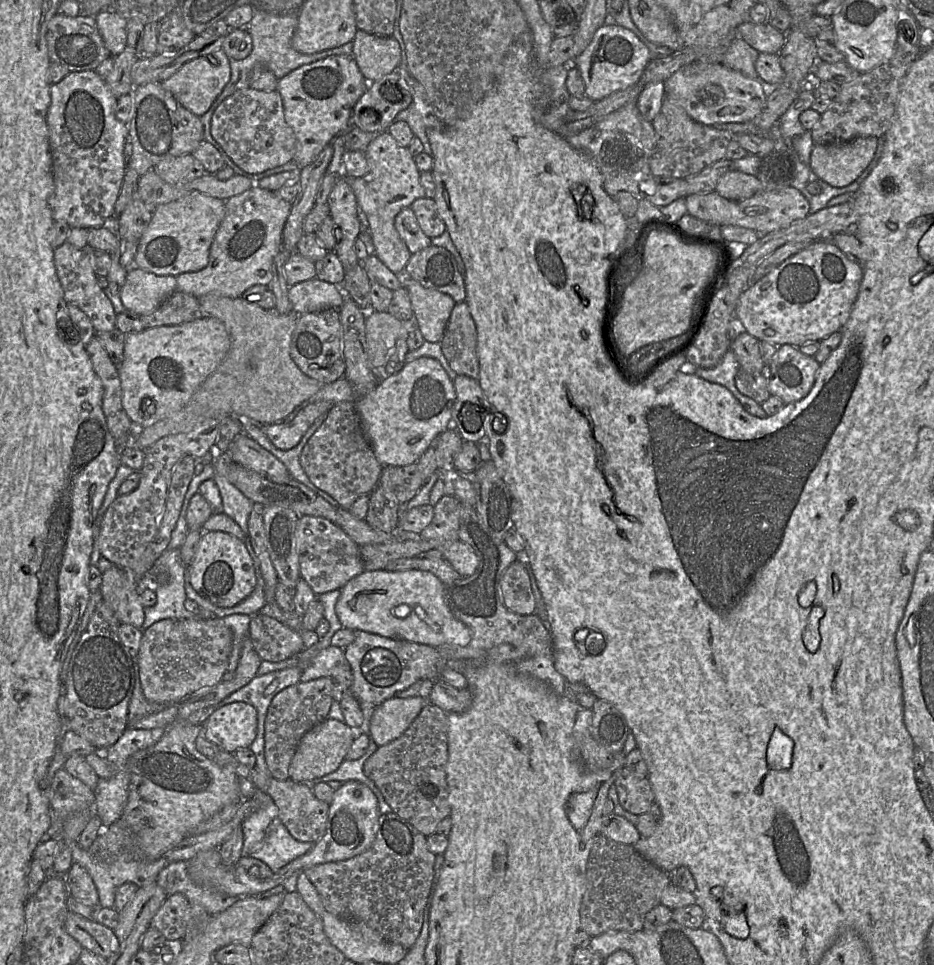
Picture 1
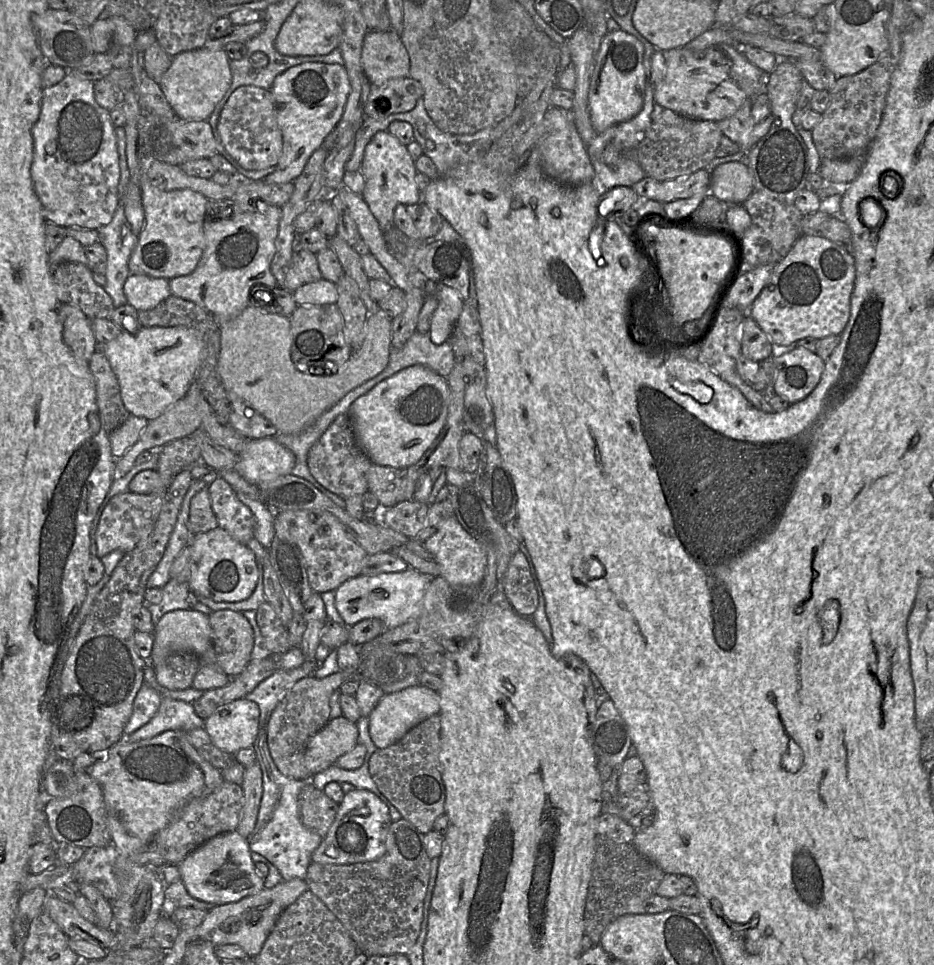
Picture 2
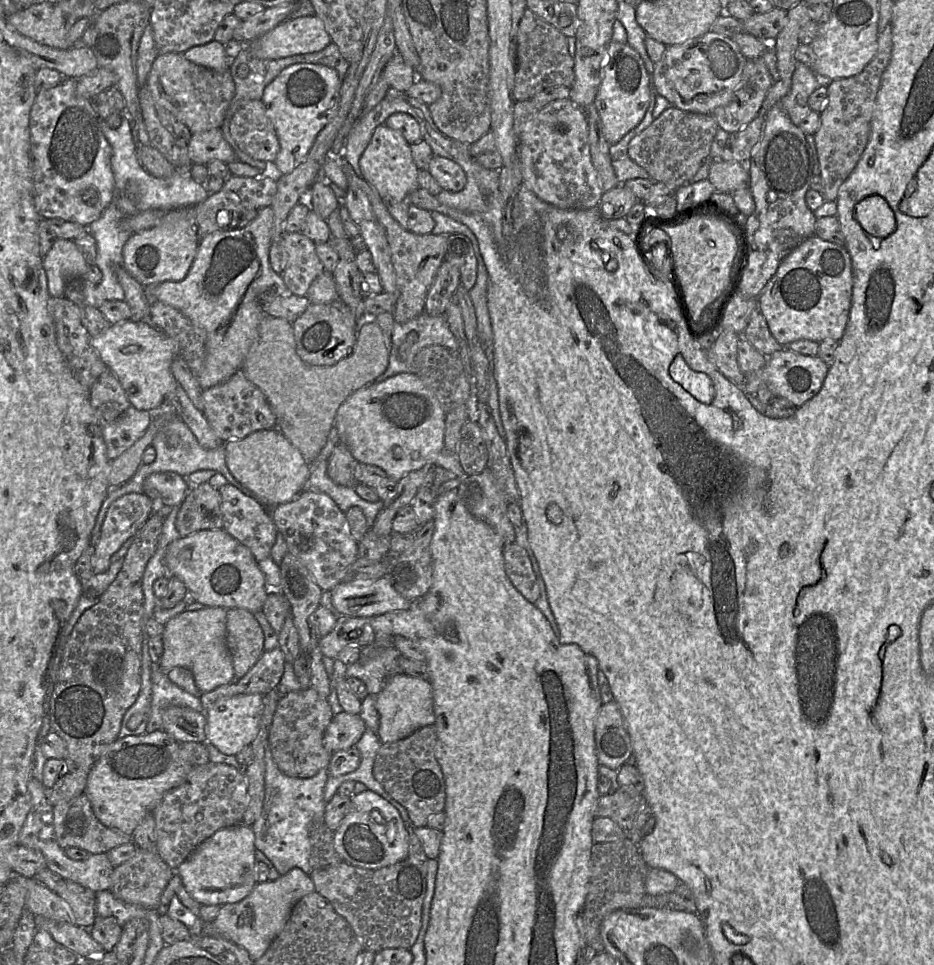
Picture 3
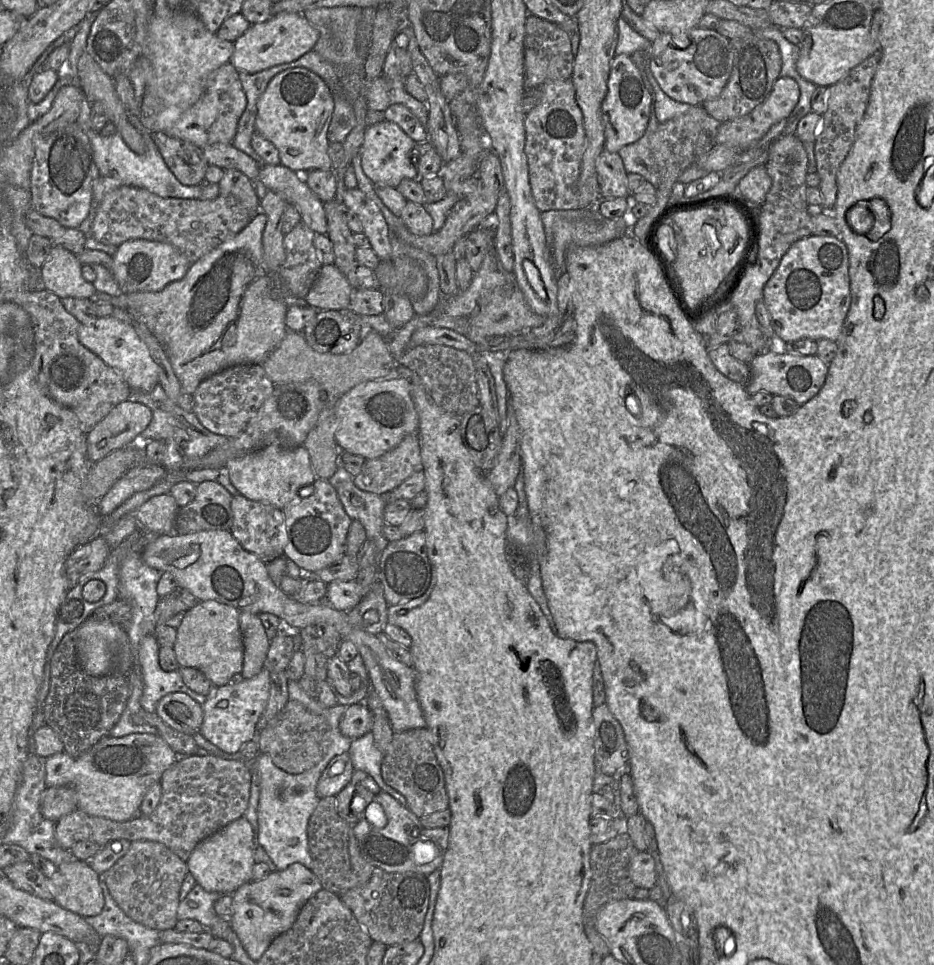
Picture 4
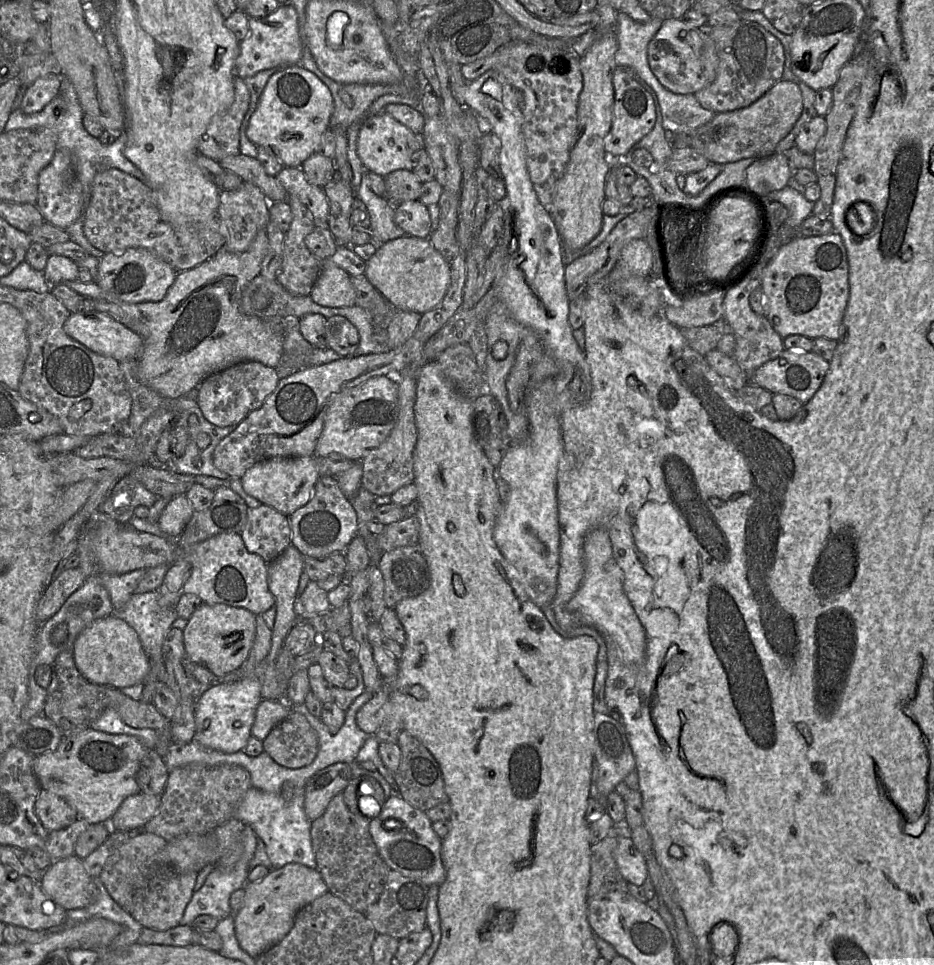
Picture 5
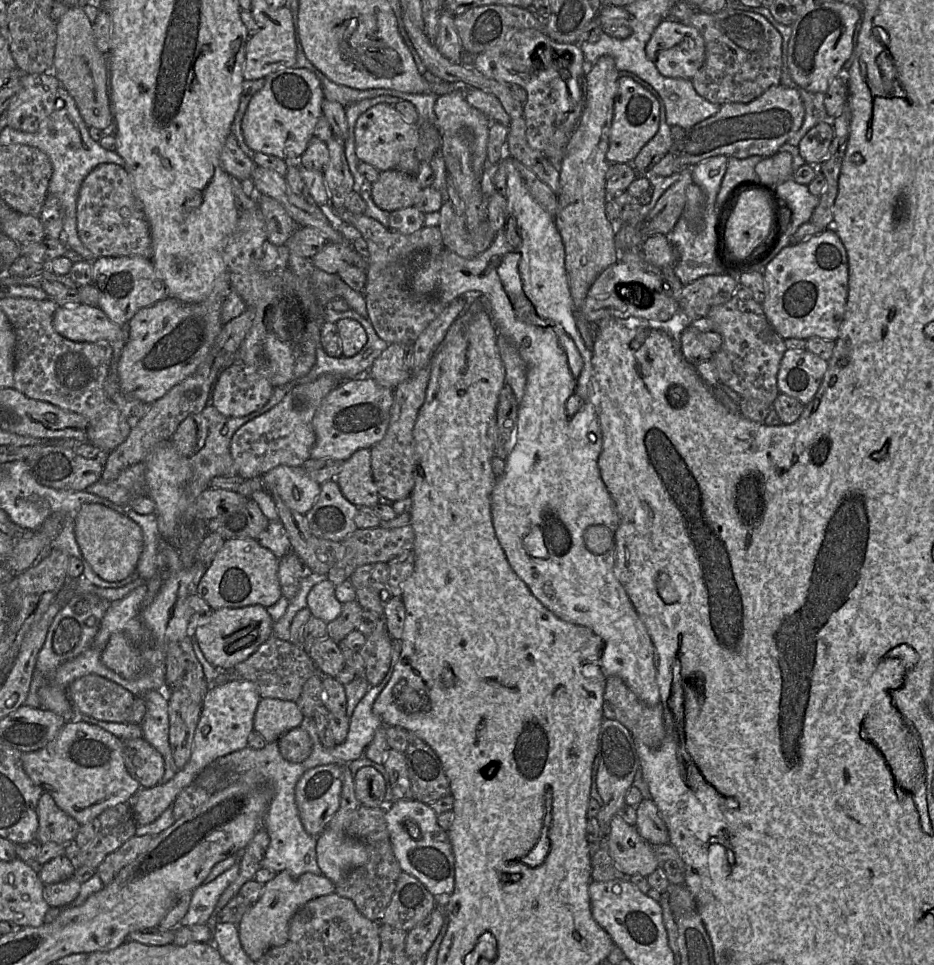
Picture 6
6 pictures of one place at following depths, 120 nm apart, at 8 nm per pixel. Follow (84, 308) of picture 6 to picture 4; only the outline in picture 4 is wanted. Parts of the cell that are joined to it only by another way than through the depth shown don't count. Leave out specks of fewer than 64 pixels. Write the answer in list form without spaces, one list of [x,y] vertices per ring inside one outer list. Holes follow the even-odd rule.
[[[99,317],[92,325],[81,324],[78,339],[107,365],[117,370],[133,392],[151,392],[159,384],[159,367],[135,329],[115,317]]]

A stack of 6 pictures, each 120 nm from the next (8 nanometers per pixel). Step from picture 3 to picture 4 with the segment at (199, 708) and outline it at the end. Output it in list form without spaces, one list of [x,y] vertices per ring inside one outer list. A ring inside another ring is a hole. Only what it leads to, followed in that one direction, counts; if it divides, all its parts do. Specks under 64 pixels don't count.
[[[155,635],[145,636],[139,646],[139,664],[143,676],[142,709],[148,713],[156,712],[159,700],[174,692],[185,693],[202,706],[207,697],[188,688],[177,670],[166,672],[160,667],[159,648]]]

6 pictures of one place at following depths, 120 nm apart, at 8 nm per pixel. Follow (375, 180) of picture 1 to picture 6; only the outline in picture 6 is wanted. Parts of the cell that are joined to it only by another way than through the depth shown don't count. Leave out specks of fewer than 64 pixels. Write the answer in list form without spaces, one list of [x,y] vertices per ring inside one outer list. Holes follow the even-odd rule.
[[[381,103],[364,112],[355,125],[355,152],[359,161],[374,166],[378,171],[395,169],[401,155],[407,150],[416,150],[419,143],[419,126],[417,123],[406,122],[394,105]]]

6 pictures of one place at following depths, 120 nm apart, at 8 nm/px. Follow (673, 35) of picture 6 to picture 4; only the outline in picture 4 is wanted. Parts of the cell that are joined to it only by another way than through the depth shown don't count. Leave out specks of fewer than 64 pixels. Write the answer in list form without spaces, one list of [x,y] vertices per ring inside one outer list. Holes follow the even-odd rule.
[[[695,27],[688,32],[688,38],[690,39],[690,45],[684,49],[680,49],[674,46],[673,38],[670,33],[660,33],[650,46],[650,69],[656,78],[658,85],[670,98],[677,102],[687,103],[690,105],[702,105],[704,101],[717,97],[726,85],[733,68],[733,51],[731,48],[730,39],[721,35],[716,30]]]

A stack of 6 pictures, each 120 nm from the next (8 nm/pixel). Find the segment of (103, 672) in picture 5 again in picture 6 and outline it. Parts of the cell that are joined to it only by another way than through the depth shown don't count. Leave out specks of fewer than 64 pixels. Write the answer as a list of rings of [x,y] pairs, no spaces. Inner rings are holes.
[[[114,633],[101,654],[101,661],[125,679],[134,678],[141,668],[139,648],[123,633]]]

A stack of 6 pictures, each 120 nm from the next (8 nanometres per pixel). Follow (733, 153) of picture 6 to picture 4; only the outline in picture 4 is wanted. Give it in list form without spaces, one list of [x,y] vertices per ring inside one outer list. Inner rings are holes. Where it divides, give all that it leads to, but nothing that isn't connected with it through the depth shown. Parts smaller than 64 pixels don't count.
[[[779,77],[773,84],[772,90],[767,98],[751,112],[725,122],[722,122],[714,136],[715,144],[723,144],[733,149],[745,151],[757,143],[769,129],[786,118],[798,103],[800,96],[799,85],[791,77]]]

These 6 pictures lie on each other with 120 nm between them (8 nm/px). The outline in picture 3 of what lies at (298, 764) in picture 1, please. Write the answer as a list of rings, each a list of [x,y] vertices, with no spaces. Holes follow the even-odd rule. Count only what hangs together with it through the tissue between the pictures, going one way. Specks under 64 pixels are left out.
[[[342,711],[334,715],[323,736],[324,748],[334,754],[355,747],[366,730],[359,715]]]

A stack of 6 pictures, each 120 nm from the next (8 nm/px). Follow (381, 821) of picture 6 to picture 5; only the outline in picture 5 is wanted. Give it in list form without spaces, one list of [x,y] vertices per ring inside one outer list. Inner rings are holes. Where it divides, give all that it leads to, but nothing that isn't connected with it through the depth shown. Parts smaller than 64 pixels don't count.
[[[340,793],[330,801],[325,813],[311,824],[311,842],[317,865],[316,870],[326,883],[328,893],[340,898],[360,913],[365,913],[379,899],[391,871],[381,858],[370,834],[370,820],[362,814],[352,813],[344,802],[343,793]]]

